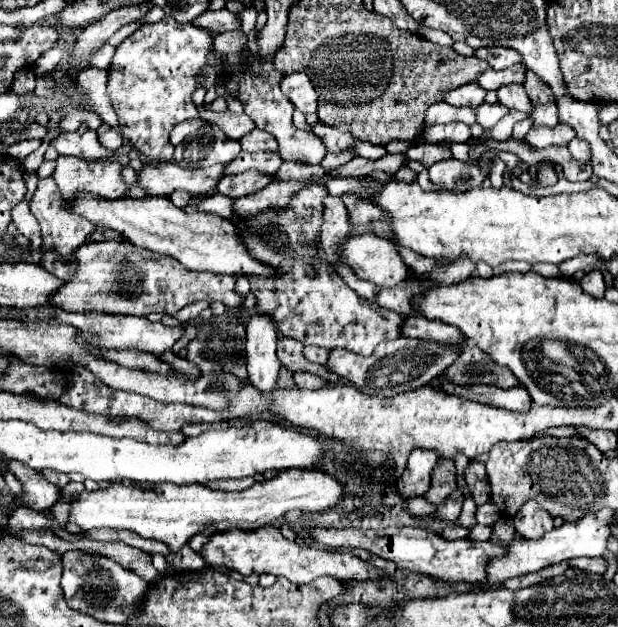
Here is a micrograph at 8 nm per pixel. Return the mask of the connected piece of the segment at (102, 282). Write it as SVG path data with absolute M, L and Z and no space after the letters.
M85 242L75 250L75 272L51 298L47 300L53 308L63 308L67 312L103 312L103 314L133 314L133 316L147 316L151 312L161 312L175 316L187 304L197 300L219 300L227 308L237 308L243 298L235 292L235 278L221 276L221 274L207 274L187 270L181 262L165 254L151 254L151 250L139 250L139 246L131 246L131 242Z

